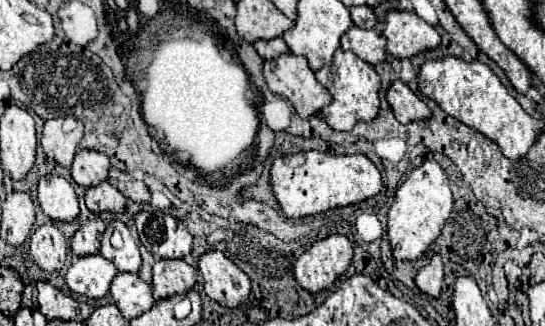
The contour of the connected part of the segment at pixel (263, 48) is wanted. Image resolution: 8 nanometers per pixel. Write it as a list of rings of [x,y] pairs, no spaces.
[[[271,38],[271,40],[257,40],[253,44],[253,48],[257,50],[257,54],[261,54],[263,60],[269,60],[269,58],[277,58],[279,54],[285,54],[289,52],[287,44],[281,40],[281,38]]]

